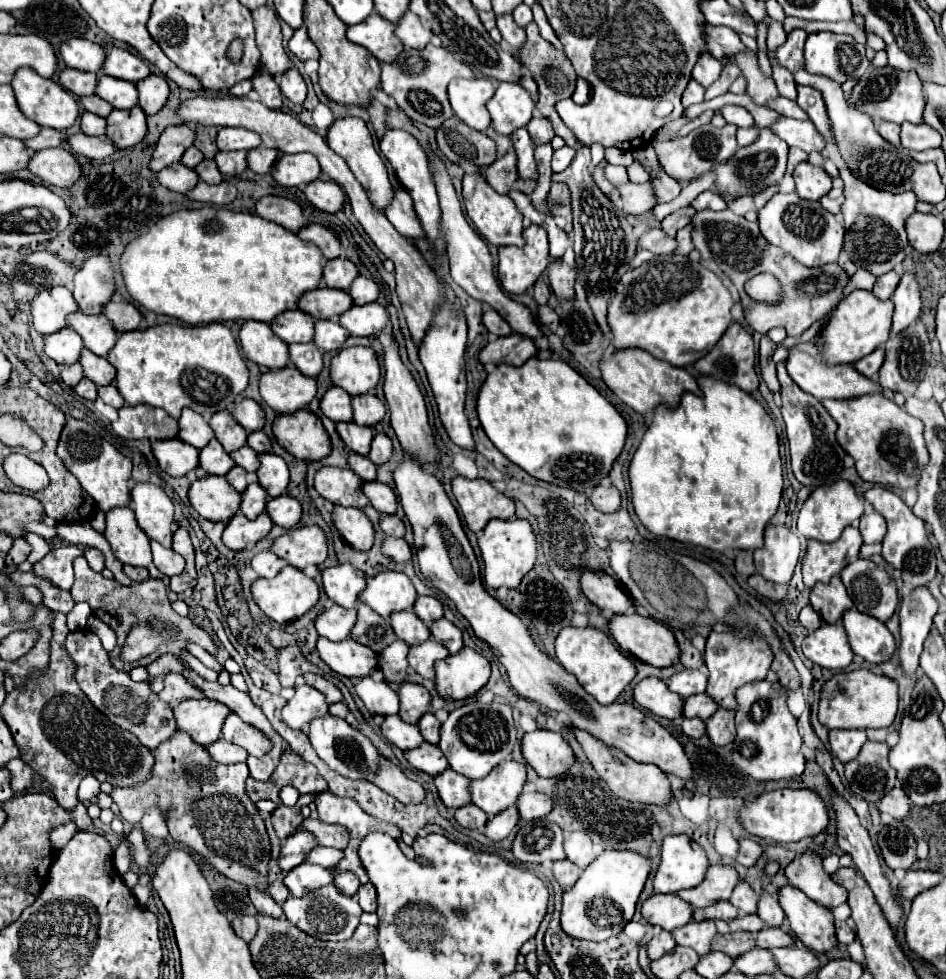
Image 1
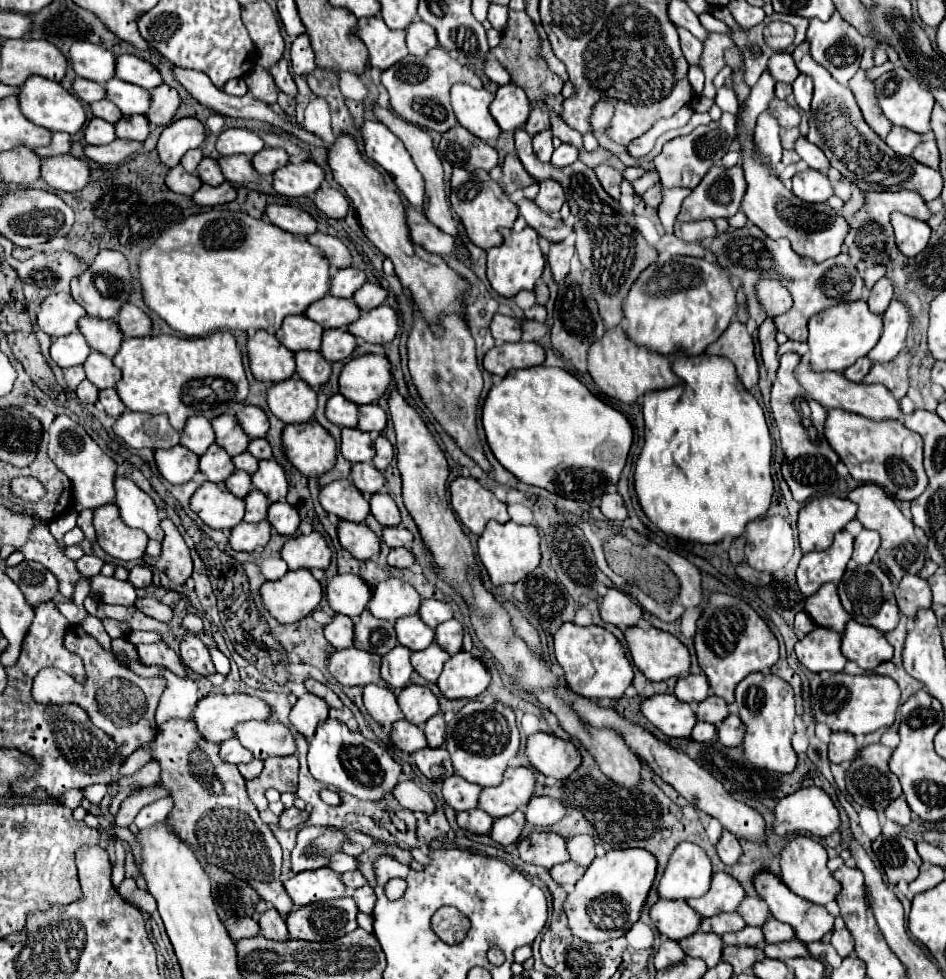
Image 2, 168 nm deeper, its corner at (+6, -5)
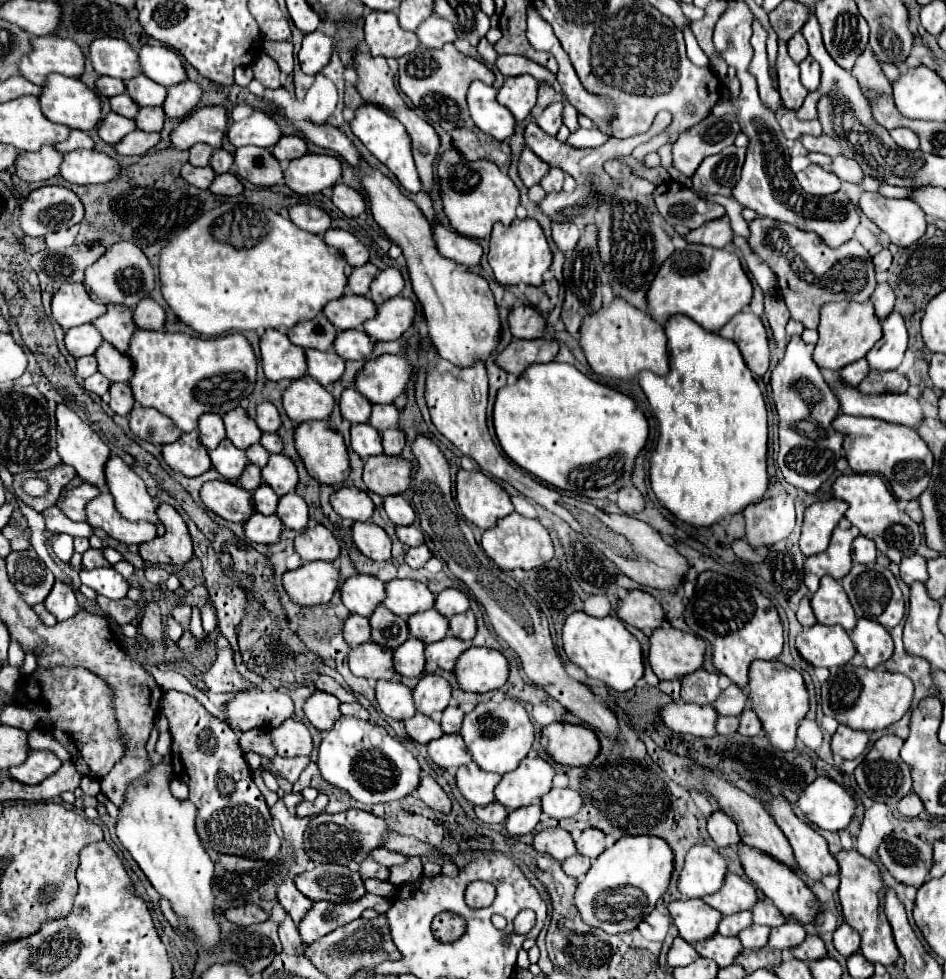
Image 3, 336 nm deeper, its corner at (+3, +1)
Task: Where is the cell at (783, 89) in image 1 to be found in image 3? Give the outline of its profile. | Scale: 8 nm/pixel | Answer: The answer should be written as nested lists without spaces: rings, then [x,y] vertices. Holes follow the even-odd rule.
[[[795,33],[795,35],[789,39],[789,55],[791,55],[791,59],[793,59],[795,63],[801,63],[801,61],[809,55],[809,51],[807,51],[807,41],[805,41],[805,37],[803,37],[801,33]]]

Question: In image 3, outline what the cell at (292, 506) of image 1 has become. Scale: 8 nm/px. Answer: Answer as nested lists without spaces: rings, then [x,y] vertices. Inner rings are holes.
[[[295,491],[287,493],[285,497],[279,499],[279,509],[277,515],[281,517],[283,525],[293,531],[301,531],[307,527],[309,521],[309,507],[303,497],[299,497]]]

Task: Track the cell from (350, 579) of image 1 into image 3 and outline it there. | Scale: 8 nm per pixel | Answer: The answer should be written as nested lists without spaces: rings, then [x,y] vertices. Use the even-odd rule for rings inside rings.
[[[373,575],[349,577],[341,587],[341,599],[351,613],[371,617],[375,607],[385,599],[385,583]]]

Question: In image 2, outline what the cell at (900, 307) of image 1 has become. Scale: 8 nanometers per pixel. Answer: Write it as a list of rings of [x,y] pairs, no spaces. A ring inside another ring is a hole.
[[[892,299],[890,307],[884,311],[884,331],[882,337],[878,341],[878,345],[868,353],[872,363],[880,363],[880,361],[890,361],[894,359],[902,347],[904,347],[904,339],[906,339],[906,331],[910,327],[910,313],[904,301],[900,299]]]

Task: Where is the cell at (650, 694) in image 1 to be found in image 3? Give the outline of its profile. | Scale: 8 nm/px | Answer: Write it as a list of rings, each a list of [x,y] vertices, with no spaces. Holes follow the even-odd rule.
[[[669,703],[661,709],[661,717],[669,729],[675,733],[691,733],[695,737],[715,737],[717,711],[713,705],[689,705],[689,703]]]

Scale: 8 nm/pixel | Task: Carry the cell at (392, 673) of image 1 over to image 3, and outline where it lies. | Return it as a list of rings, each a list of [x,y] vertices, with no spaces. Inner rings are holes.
[[[409,637],[399,649],[395,649],[395,669],[403,677],[419,677],[425,667],[425,643]]]

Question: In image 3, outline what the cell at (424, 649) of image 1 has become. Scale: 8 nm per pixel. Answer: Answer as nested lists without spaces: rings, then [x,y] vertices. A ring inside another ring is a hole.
[[[447,635],[445,639],[425,647],[425,659],[437,663],[439,669],[443,669],[443,671],[453,671],[459,655],[465,649],[467,649],[465,641],[461,641],[461,639],[453,637],[453,635]]]

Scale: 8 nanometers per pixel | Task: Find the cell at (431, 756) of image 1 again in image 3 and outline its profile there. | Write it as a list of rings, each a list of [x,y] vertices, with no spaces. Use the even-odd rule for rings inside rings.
[[[453,733],[453,735],[443,735],[429,745],[429,757],[431,761],[445,769],[445,771],[455,771],[461,765],[467,765],[471,761],[471,753],[467,751],[463,737]]]

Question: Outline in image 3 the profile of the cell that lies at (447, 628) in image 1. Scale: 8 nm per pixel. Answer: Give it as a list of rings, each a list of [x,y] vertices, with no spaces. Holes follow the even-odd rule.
[[[469,609],[469,611],[465,611],[465,613],[457,615],[457,617],[451,617],[449,627],[451,627],[451,631],[449,631],[451,635],[461,637],[463,641],[471,641],[475,637],[475,633],[477,633],[477,621],[475,621],[473,611]]]

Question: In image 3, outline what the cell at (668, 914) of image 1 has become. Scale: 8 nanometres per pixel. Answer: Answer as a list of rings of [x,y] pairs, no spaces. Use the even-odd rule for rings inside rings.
[[[681,899],[667,905],[669,913],[679,929],[679,935],[687,943],[709,939],[717,933],[717,925],[723,915],[709,907],[703,899]]]

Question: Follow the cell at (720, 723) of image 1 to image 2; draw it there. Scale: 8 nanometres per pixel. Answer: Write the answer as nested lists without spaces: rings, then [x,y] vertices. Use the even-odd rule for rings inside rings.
[[[730,713],[718,725],[718,741],[724,747],[738,747],[742,743],[742,721],[738,719],[738,713]]]

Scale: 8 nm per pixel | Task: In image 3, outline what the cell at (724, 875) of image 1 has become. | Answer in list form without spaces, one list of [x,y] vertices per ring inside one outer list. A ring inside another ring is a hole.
[[[727,873],[725,877],[725,885],[719,893],[713,893],[709,897],[703,899],[707,905],[715,907],[717,911],[721,911],[723,915],[733,915],[745,909],[753,909],[753,905],[759,901],[755,887],[741,879],[735,873]]]

